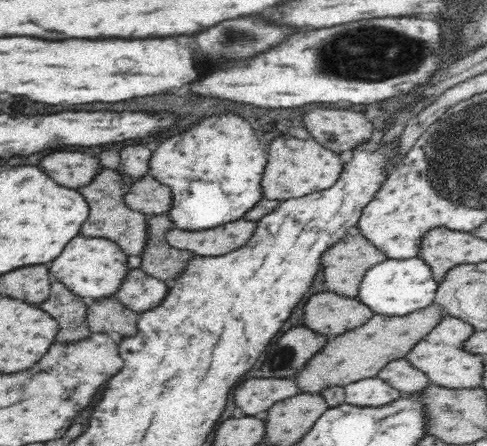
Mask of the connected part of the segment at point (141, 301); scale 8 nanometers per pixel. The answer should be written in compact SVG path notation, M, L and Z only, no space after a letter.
M141 268L130 269L127 276L116 298L139 314L158 307L171 288L169 283L151 277Z

